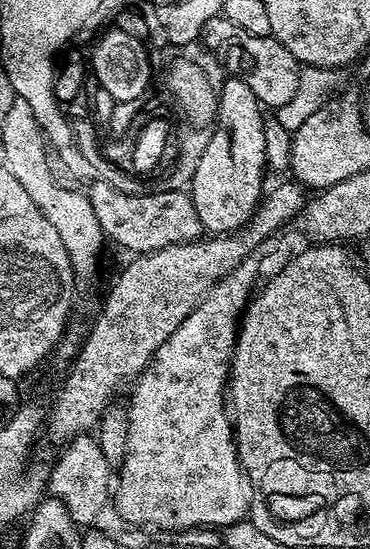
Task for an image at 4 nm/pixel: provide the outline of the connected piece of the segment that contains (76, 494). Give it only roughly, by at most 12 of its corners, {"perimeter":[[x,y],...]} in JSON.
{"perimeter":[[72,438],[49,471],[49,493],[77,525],[112,496],[97,439]]}

